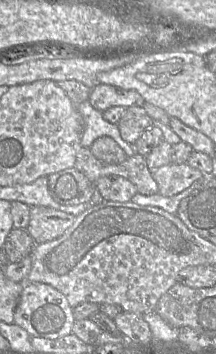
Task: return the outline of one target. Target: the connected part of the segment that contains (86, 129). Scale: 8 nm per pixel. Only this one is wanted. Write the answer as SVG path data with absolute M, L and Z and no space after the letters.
M89 100L75 106L82 118L82 146L91 147L97 138L109 136L119 144L128 157L136 153L134 145L121 137L118 125L105 120L102 111L95 109Z

